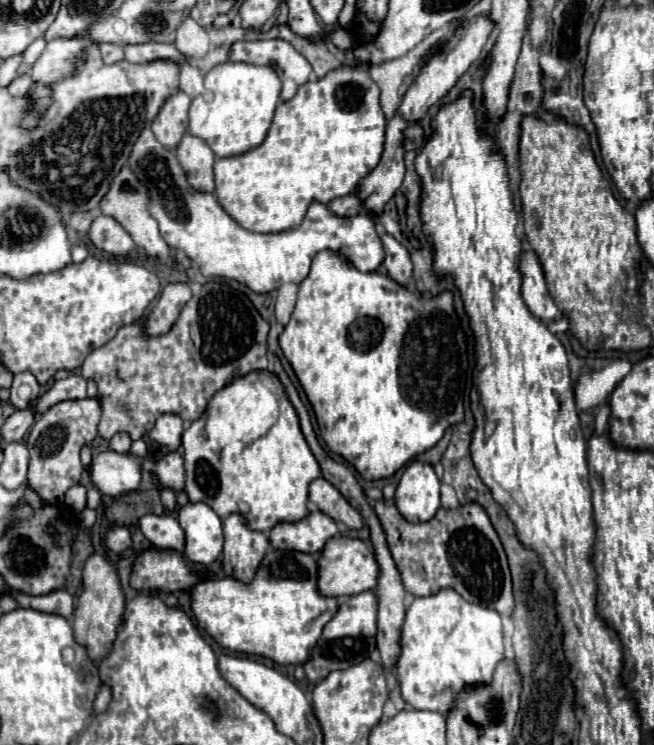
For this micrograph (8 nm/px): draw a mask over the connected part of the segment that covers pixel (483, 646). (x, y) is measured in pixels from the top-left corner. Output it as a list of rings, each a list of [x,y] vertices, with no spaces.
[[[442,588],[432,596],[414,598],[410,608],[406,610],[406,618],[400,630],[400,656],[394,662],[394,670],[404,702],[414,706],[416,710],[436,710],[440,714],[448,714],[456,694],[470,684],[490,682],[494,668],[502,658],[504,644],[500,614],[492,608],[484,608],[464,600],[452,588]]]

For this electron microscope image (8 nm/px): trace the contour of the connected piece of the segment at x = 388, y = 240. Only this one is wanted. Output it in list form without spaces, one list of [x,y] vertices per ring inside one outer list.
[[[382,234],[382,244],[386,258],[382,262],[382,270],[388,272],[390,278],[394,278],[398,284],[408,286],[408,280],[412,278],[412,262],[408,250],[394,240],[390,234]]]

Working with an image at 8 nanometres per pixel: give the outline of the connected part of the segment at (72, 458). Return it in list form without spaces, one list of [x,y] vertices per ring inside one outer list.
[[[96,398],[64,400],[50,406],[32,426],[28,434],[28,484],[42,496],[44,502],[60,504],[64,500],[66,490],[80,482],[80,474],[84,470],[80,464],[80,450],[98,436],[96,426],[100,422],[100,414],[102,410]]]

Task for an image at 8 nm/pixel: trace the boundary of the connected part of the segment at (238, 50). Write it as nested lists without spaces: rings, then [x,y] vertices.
[[[238,40],[230,44],[228,58],[232,62],[248,62],[248,64],[270,64],[276,62],[278,74],[282,78],[282,100],[290,100],[298,86],[302,86],[312,72],[310,62],[294,50],[292,44],[284,40]]]

